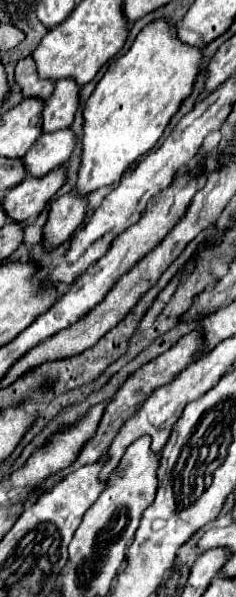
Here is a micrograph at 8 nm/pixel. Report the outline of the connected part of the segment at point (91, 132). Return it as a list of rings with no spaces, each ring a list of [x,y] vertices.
[[[157,20],[143,28],[143,32],[135,38],[129,52],[115,58],[105,76],[95,86],[93,94],[87,98],[83,108],[83,140],[81,140],[81,166],[77,172],[77,182],[73,186],[73,192],[79,196],[89,196],[99,188],[113,186],[121,180],[123,172],[139,160],[139,156],[147,154],[157,140],[161,138],[167,122],[171,116],[179,110],[181,100],[191,92],[193,82],[199,74],[199,62],[201,62],[203,50],[189,48],[183,44],[171,30],[171,26],[165,20]]]

